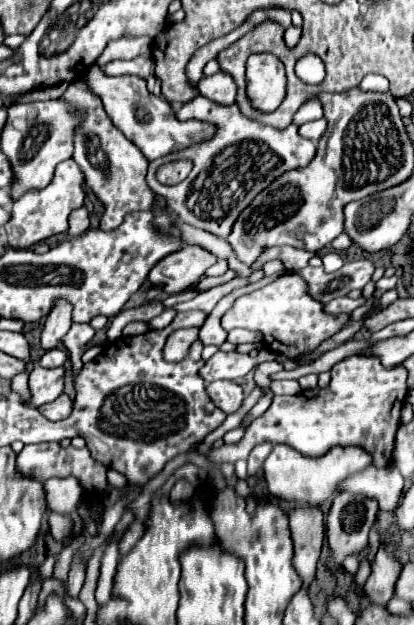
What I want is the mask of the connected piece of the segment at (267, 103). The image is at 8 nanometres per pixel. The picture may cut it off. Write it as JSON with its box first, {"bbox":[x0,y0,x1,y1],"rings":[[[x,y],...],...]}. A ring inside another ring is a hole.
{"bbox":[247,54,287,114],"rings":[[[253,54],[247,60],[247,98],[251,106],[269,114],[281,106],[287,92],[287,78],[283,64],[271,54]]]}

